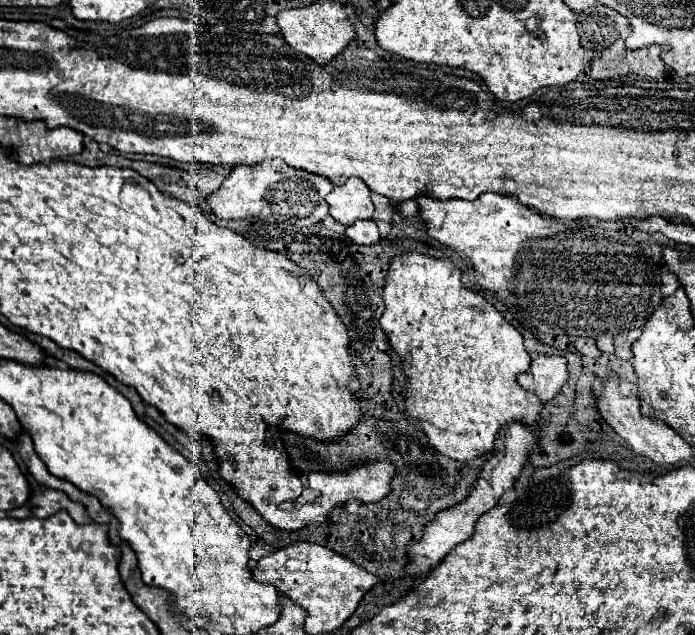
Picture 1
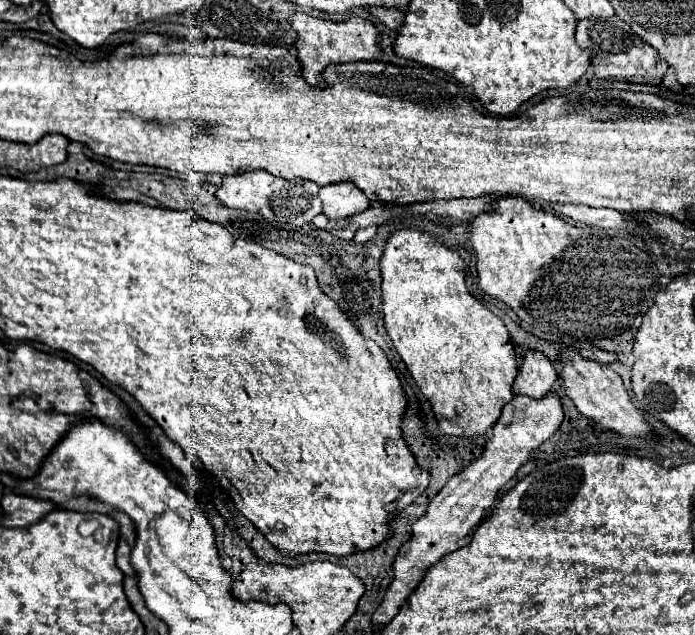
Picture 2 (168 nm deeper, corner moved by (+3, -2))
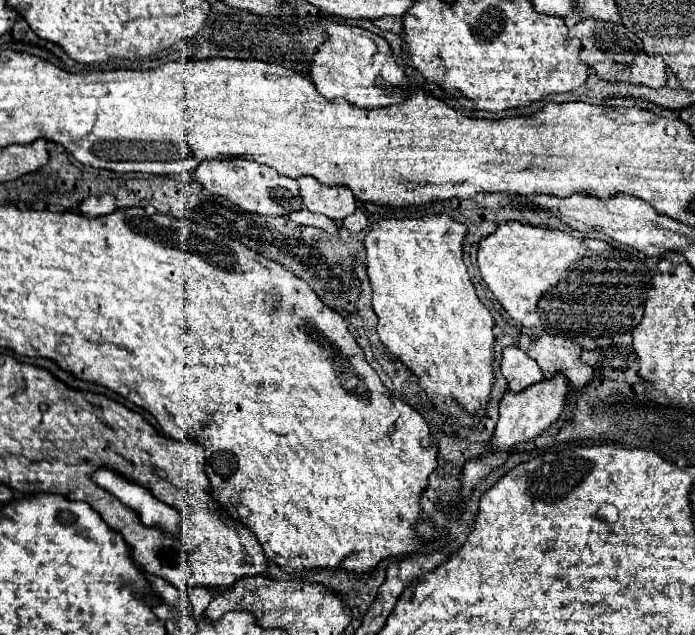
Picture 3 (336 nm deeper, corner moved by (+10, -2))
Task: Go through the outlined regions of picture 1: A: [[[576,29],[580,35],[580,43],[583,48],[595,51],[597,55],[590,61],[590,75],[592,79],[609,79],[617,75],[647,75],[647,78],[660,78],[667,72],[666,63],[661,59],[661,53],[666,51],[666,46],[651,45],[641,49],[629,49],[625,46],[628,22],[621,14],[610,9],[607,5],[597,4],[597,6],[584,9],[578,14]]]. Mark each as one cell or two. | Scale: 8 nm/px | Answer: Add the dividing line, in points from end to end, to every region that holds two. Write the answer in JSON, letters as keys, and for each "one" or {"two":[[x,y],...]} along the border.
{"A":"one"}

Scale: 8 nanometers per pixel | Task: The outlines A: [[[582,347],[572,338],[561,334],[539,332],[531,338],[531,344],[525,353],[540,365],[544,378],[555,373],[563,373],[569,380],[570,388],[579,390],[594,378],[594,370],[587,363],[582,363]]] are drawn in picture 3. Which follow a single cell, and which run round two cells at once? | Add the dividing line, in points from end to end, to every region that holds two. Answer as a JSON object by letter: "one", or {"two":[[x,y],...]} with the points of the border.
{"A":"one"}

